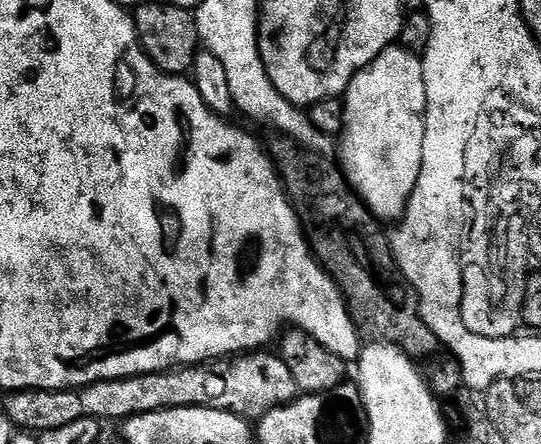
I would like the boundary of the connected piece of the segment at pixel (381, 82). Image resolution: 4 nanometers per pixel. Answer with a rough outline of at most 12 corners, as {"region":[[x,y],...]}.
{"region":[[391,45],[346,87],[340,166],[379,221],[424,163],[422,60]]}

